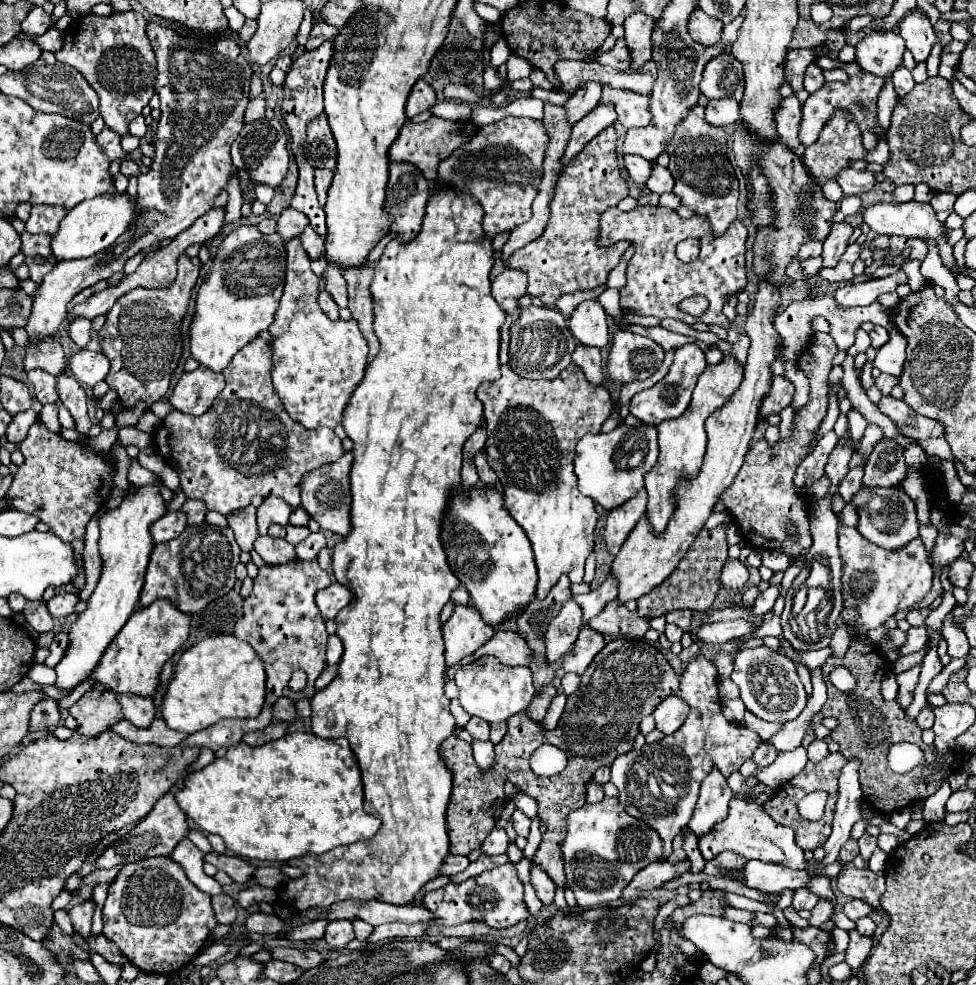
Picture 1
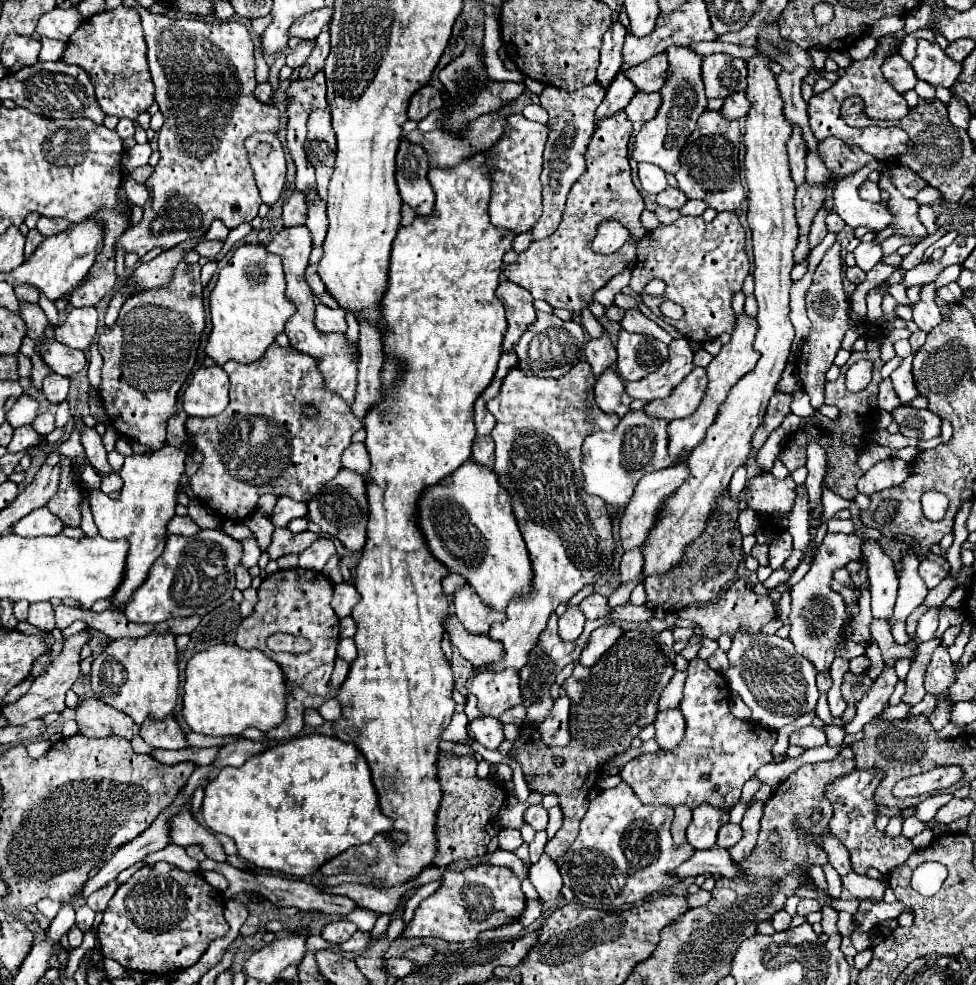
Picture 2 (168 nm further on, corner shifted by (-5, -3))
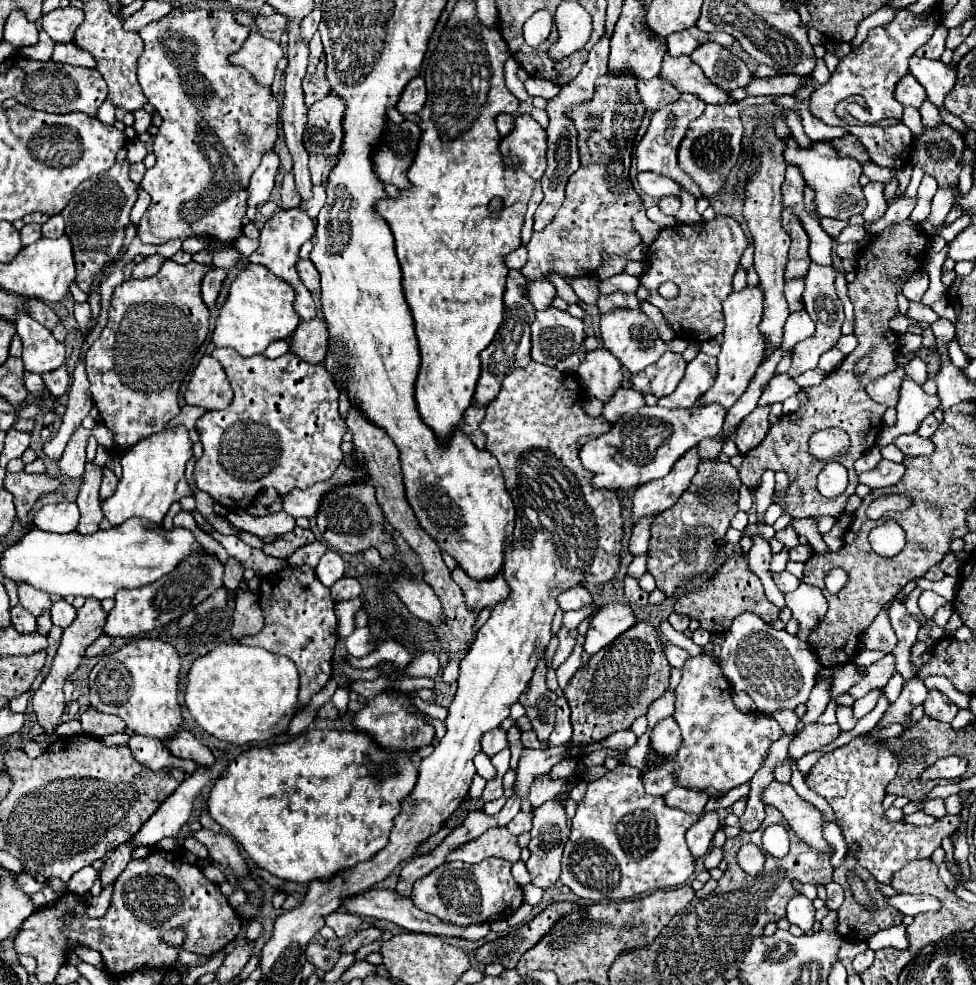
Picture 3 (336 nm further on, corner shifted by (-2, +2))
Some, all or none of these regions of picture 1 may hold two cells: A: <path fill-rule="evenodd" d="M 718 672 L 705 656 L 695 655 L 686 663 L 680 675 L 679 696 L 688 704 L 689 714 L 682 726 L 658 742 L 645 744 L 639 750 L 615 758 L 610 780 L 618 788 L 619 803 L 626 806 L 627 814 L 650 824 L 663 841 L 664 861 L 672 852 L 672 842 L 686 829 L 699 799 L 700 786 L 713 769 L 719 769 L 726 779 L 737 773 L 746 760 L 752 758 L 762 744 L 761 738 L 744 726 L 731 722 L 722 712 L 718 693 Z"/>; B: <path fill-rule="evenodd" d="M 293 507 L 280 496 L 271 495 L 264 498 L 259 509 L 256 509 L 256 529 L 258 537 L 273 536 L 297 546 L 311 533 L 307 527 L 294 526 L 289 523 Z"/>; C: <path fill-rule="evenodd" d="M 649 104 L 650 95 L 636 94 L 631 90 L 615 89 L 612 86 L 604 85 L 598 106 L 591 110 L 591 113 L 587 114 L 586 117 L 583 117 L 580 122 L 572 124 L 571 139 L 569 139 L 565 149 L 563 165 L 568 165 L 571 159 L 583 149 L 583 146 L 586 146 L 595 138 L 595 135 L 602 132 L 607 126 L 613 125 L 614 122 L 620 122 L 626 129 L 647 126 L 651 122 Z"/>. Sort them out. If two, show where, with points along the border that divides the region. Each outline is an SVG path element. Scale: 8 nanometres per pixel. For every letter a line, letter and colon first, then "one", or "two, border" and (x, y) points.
A: one
B: two, border (287, 523), (284, 525), (273, 523), (267, 529), (268, 534)
C: two, border (600, 103), (609, 102), (616, 112), (617, 120)

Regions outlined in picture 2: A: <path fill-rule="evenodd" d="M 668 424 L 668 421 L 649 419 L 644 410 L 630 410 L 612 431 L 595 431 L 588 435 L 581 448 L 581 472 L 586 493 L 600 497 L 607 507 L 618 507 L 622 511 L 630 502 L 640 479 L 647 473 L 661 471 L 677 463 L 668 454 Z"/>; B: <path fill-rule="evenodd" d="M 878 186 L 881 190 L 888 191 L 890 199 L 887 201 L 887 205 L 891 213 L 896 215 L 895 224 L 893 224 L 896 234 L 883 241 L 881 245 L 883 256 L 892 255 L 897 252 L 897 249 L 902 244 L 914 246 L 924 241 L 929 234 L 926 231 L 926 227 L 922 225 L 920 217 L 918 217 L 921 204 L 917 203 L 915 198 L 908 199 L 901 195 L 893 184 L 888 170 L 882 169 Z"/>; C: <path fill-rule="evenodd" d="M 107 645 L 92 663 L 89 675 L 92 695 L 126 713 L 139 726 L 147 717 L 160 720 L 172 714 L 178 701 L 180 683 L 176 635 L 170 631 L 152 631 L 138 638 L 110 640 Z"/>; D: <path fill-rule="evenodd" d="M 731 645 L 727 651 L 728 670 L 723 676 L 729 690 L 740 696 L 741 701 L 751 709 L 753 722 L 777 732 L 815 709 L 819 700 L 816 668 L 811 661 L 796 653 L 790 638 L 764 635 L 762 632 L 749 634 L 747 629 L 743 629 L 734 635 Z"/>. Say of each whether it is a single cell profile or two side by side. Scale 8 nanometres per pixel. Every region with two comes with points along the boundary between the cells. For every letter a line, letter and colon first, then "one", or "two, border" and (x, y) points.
A: one
B: two, border (895, 234), (915, 236), (920, 241)
C: one
D: one

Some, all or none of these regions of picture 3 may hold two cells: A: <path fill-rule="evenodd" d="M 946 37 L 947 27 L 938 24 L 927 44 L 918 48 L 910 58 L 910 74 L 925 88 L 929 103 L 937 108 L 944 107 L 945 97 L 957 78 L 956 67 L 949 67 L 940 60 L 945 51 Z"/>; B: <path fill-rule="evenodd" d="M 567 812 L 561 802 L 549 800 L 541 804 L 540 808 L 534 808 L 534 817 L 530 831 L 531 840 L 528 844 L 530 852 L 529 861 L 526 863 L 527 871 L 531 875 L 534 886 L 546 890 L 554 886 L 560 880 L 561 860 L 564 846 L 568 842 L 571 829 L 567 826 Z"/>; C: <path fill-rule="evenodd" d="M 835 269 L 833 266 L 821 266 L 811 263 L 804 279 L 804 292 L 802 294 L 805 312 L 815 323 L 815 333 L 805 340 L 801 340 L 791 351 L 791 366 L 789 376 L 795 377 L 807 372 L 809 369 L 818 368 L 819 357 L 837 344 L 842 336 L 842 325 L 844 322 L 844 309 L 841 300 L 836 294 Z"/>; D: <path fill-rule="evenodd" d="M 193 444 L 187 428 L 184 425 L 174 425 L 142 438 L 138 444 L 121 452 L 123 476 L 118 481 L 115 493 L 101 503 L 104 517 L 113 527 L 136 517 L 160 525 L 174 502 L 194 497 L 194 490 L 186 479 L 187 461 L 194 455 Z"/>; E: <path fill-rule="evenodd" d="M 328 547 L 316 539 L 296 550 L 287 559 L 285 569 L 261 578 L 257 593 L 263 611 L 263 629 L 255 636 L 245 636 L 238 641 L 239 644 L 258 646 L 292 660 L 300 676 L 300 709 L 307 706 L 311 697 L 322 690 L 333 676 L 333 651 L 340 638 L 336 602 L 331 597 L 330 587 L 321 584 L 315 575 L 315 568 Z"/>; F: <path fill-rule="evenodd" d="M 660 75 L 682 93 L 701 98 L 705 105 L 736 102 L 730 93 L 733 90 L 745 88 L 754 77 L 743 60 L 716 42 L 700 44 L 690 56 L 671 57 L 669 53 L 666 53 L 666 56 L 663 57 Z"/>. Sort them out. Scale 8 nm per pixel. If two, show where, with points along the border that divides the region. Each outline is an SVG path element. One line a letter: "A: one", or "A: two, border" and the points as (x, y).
A: two, border (914, 55), (927, 58), (939, 60)
B: one
C: one
D: one
E: two, border (288, 565), (307, 564), (314, 569)
F: two, border (690, 56), (711, 81), (729, 93)

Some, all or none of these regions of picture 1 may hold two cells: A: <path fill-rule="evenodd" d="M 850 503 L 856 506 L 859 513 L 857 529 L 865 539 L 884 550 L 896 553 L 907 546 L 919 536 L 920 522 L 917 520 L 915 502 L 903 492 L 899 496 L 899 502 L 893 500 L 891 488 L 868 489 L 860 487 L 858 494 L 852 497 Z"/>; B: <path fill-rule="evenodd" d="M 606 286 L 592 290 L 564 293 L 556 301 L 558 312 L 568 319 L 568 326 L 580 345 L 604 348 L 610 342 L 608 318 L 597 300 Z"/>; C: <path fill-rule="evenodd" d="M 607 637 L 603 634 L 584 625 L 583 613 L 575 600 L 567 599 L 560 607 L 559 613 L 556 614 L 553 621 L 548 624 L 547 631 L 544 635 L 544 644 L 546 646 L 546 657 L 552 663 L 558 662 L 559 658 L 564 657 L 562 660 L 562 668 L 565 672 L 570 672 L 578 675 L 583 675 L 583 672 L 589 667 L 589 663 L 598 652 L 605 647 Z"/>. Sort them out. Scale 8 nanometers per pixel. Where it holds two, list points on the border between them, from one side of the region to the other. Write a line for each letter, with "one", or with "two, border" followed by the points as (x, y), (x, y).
A: one
B: two, border (596, 299), (587, 299), (579, 303), (570, 314), (569, 319)
C: two, border (584, 625), (574, 641), (565, 657)

